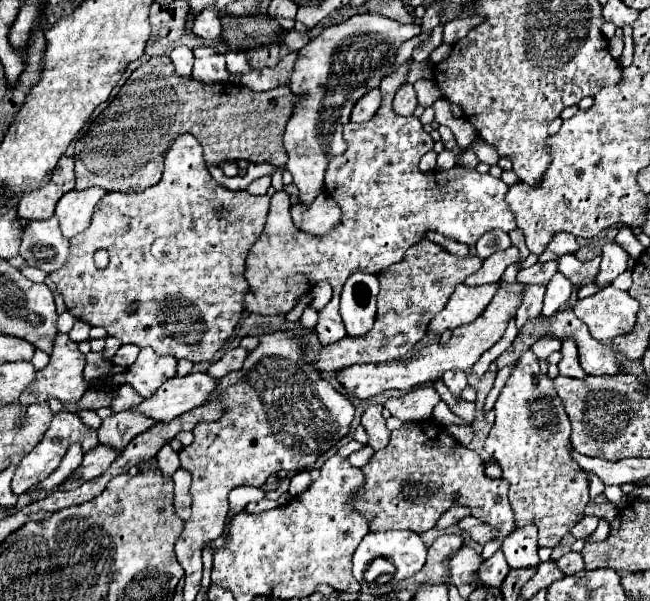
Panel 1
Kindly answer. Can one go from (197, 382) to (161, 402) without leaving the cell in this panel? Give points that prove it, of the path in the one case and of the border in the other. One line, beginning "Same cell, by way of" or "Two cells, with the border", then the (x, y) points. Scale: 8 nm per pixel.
Same cell, by way of (196, 379)

